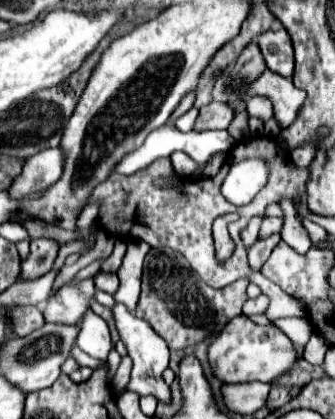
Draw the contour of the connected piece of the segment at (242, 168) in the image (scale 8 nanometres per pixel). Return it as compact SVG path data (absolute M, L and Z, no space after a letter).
M244 159L230 167L222 183L222 195L236 207L242 207L256 197L256 193L266 185L266 179L268 165L262 159Z

